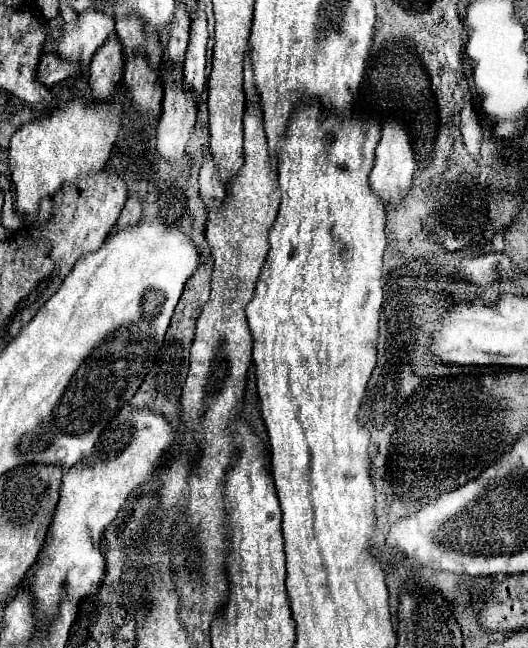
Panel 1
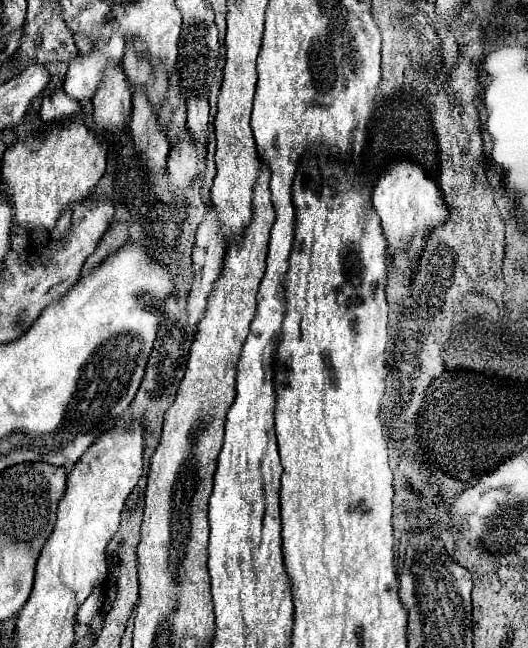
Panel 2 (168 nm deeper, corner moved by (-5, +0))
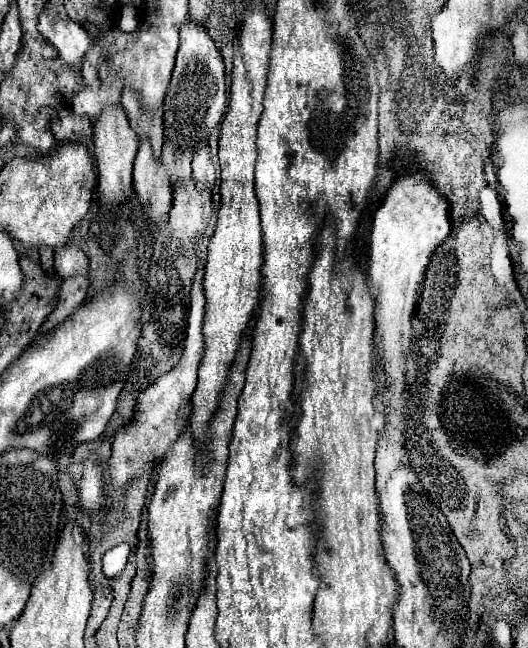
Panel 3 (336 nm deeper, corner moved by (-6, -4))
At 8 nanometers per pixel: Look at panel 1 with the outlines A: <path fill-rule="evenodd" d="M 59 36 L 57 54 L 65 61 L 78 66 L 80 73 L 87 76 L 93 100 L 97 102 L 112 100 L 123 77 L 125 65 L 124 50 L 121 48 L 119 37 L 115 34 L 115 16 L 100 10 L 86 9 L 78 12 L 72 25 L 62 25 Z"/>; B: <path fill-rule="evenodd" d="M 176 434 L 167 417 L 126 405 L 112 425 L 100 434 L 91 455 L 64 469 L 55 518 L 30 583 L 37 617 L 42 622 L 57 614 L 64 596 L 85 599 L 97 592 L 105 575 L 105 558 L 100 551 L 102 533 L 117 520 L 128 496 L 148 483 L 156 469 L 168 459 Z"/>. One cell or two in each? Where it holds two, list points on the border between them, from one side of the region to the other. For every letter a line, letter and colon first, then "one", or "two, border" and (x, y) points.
A: two, border (115, 35), (110, 36), (93, 53), (89, 62), (87, 76)
B: one

